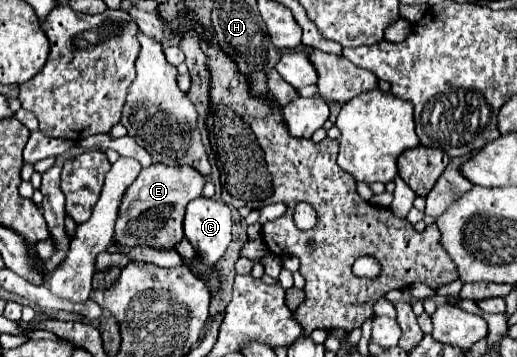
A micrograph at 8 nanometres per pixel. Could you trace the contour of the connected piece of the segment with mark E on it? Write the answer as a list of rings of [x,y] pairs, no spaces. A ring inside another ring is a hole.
[[[151,164],[141,170],[137,180],[125,192],[117,222],[115,222],[115,246],[151,246],[151,248],[175,248],[183,240],[181,222],[185,218],[187,204],[201,196],[207,176],[201,176],[195,168],[189,166],[165,166]]]

